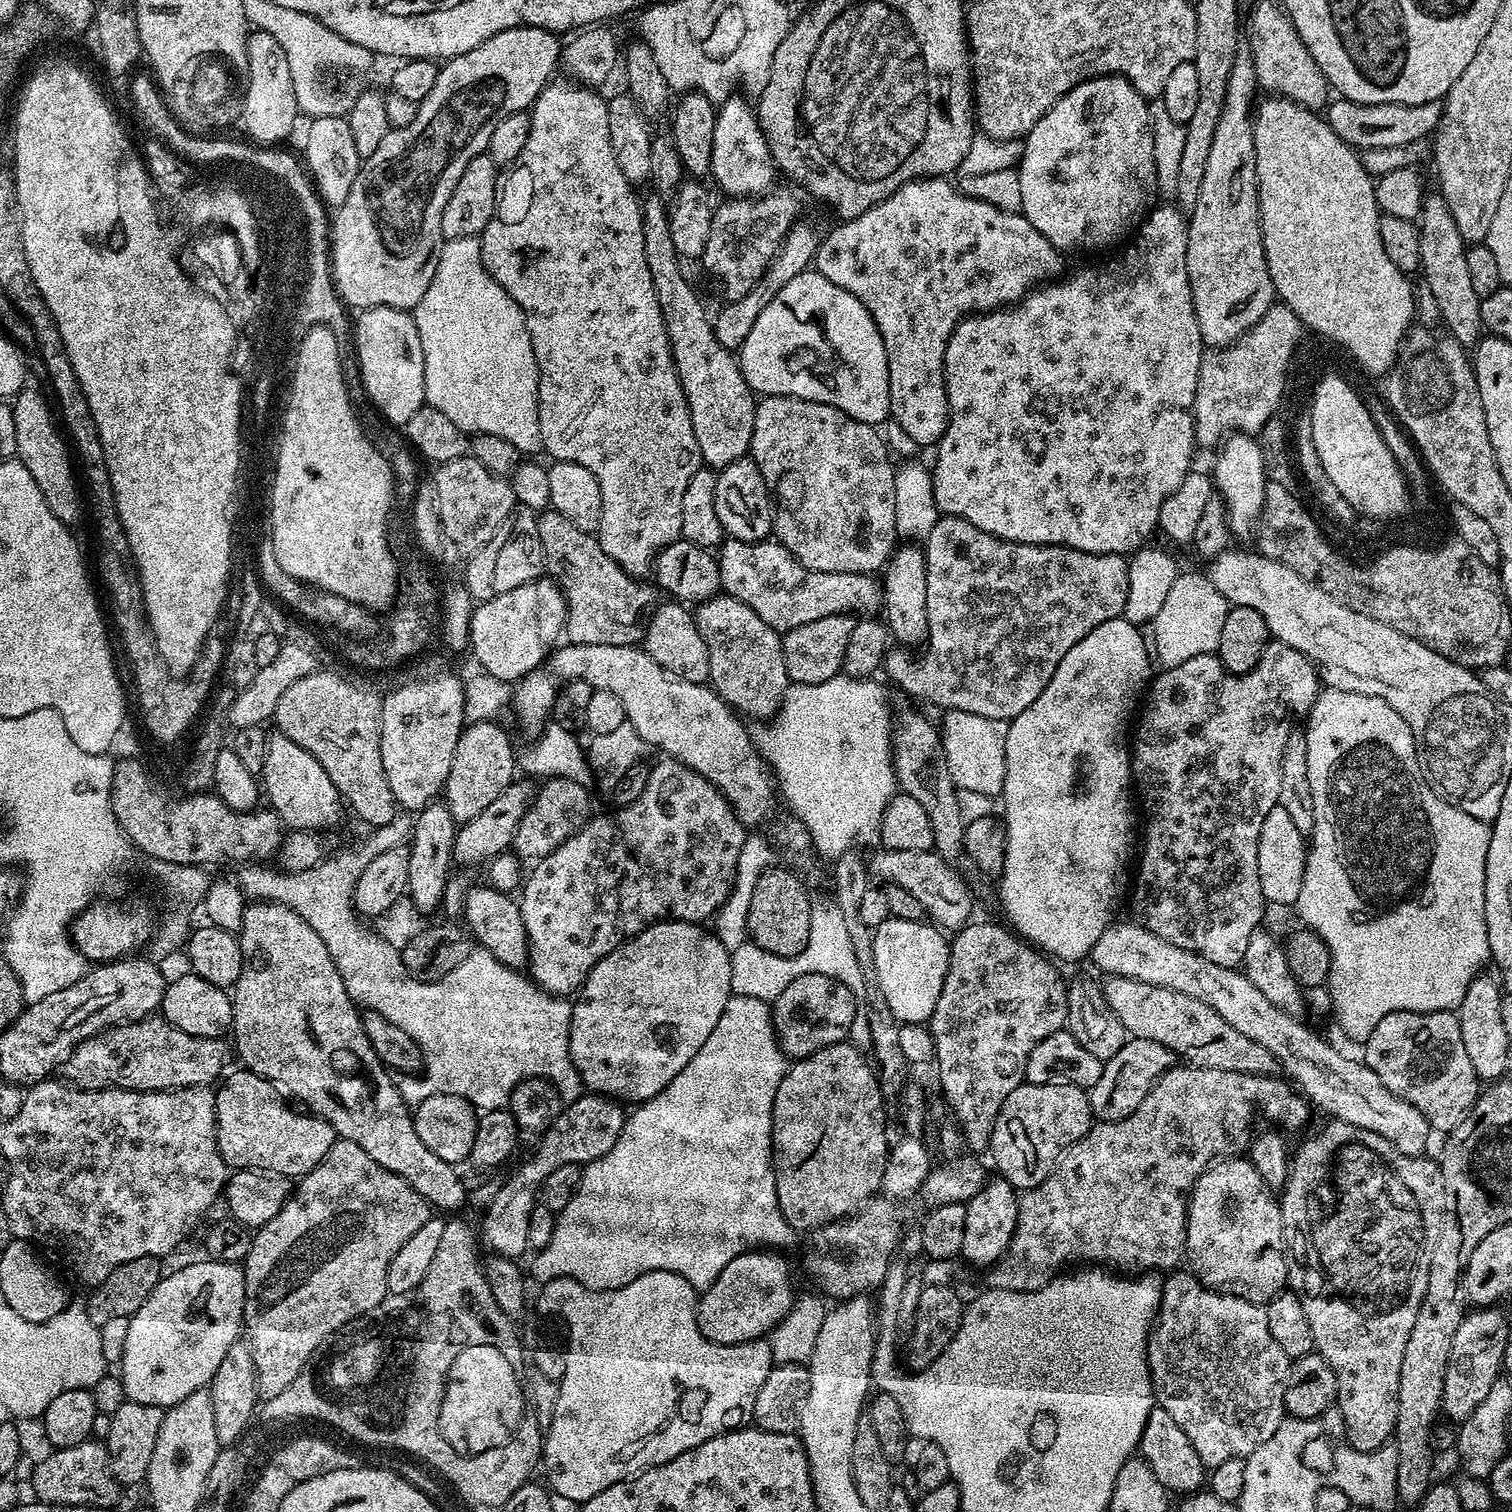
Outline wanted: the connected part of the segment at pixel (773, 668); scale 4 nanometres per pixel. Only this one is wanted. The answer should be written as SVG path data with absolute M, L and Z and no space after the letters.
M727 594L699 601L694 615L698 634L702 634L702 642L706 642L708 680L714 691L729 708L745 717L753 716L756 722L775 716L790 683L786 674L786 658L782 654L784 642L781 633L766 626L766 622L762 622L746 602L738 602L738 598Z

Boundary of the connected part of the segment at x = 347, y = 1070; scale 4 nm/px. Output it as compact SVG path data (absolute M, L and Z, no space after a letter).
M252 902L247 905L238 935L240 949L242 950L242 974L238 978L234 991L231 993L232 1027L230 1036L234 1041L235 1055L237 1052L240 1055L241 1062L244 1063L241 1065L247 1071L271 1080L273 1084L283 1089L289 1097L297 1096L305 1104L301 1105L309 1113L318 1115L326 1122L330 1122L330 1126L336 1131L339 1139L354 1142L354 1146L362 1146L362 1150L366 1150L366 1154L370 1154L370 1158L374 1158L374 1162L378 1162L378 1166L398 1174L398 1178L405 1180L419 1196L428 1201L433 1209L441 1208L442 1211L448 1212L444 1214L452 1214L455 1213L452 1212L455 1208L465 1207L466 1187L464 1188L463 1178L456 1173L458 1171L457 1165L443 1161L442 1158L434 1154L433 1150L430 1150L430 1147L422 1142L421 1138L418 1138L410 1106L402 1098L393 1073L385 1068L383 1062L378 1058L378 1054L374 1054L374 1046L370 1046L370 1038L366 1038L366 1030L360 1021L361 1009L348 992L347 984L342 982L342 974L338 974L338 966L334 966L334 958L330 958L330 950L326 950L326 945L322 942L322 938L318 938L318 933L307 922L302 922L302 918L298 918L298 914L294 914L294 910L290 910L286 906Z

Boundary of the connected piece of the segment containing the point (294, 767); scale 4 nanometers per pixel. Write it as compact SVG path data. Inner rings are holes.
M279 734L268 736L266 758L262 771L262 792L271 811L280 817L289 829L323 830L332 828L340 820L342 801L340 791L330 782L326 770L318 763L318 758L310 750L302 750L298 742ZM264 778L264 780L263 780ZM272 803L272 804L271 804Z

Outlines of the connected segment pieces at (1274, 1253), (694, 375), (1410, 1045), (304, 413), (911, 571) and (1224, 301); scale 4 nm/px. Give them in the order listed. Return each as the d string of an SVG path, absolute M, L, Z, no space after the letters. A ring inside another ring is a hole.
M1218 1160L1203 1172L1192 1187L1186 1226L1186 1264L1192 1275L1197 1276L1207 1288L1225 1292L1228 1296L1241 1296L1255 1304L1267 1305L1279 1292L1285 1291L1288 1282L1288 1258L1284 1247L1280 1201L1274 1195L1273 1189L1262 1182L1251 1160Z
M649 194L643 197L642 211L646 266L652 275L654 294L658 294L666 334L672 343L672 357L686 394L694 438L698 438L701 461L707 467L719 470L749 455L757 397L746 382L733 349L724 348L722 342L714 338L710 312L708 316L699 294L692 289L691 282L680 269L681 257L676 255L674 242L670 242L670 222L665 201L655 194Z
M1455 1011L1386 1014L1370 1030L1370 1038L1363 1041L1362 1048L1363 1063L1382 1078L1382 1086L1410 1102L1440 1134L1451 1132L1462 1122L1482 1091L1482 1081L1474 1074L1474 1065L1466 1054L1460 1018Z
M319 326L317 328L310 329L310 334L308 335L308 340L306 346L303 350L300 351L300 364L295 367L294 374L294 391L292 397L292 404L287 407L286 410L286 422L284 424L285 429L285 442L284 445L278 446L278 475L277 475L277 484L276 492L272 496L272 508L273 508L273 535L277 539L277 553L278 553L278 566L282 566L282 570L286 570L286 574L290 574L294 578L298 578L304 584L311 584L317 588L321 588L323 592L329 592L330 594L338 594L338 598L344 598L348 600L349 605L355 606L355 604L361 604L364 608L373 608L374 611L383 613L385 610L391 609L393 607L394 601L392 599L397 599L398 596L398 587L396 588L396 583L400 580L400 574L396 566L396 556L392 553L392 548L388 545L388 515L394 512L393 507L393 496L395 494L395 478L392 475L391 466L382 454L378 452L367 441L366 437L363 436L362 430L359 428L357 419L354 416L352 410L350 410L350 401L346 398L346 382L343 381L342 366L339 365L339 352L338 352L338 343L337 339L334 338L334 334L331 333L331 330L327 326Z
M901 543L883 569L882 616L888 625L891 639L899 645L920 646L928 639L926 562L924 561L923 547L919 543Z
M1241 46L1236 51L1230 79L1226 82L1226 100L1222 102L1222 114L1218 117L1214 143L1210 145L1210 159L1206 165L1206 174L1202 178L1202 190L1198 193L1198 202L1190 209L1187 217L1186 274L1190 278L1194 314L1209 349L1225 348L1227 344L1235 342L1243 332L1254 327L1266 314L1266 310L1272 307L1276 296L1276 288L1272 285L1270 270L1266 266L1260 229L1260 199L1252 129L1254 105L1258 100L1256 92L1258 93L1258 85L1252 54L1247 47Z

